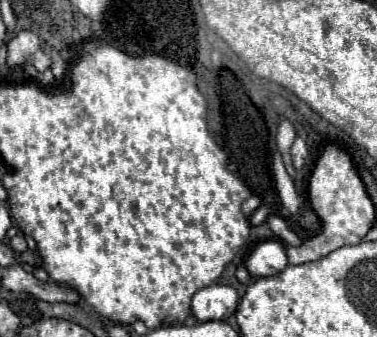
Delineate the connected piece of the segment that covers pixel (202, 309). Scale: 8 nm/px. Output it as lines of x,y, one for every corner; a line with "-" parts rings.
210,285
194,293
192,297
192,315
196,321
212,321
212,319
222,319
230,317
236,311
236,301
238,293
230,285

